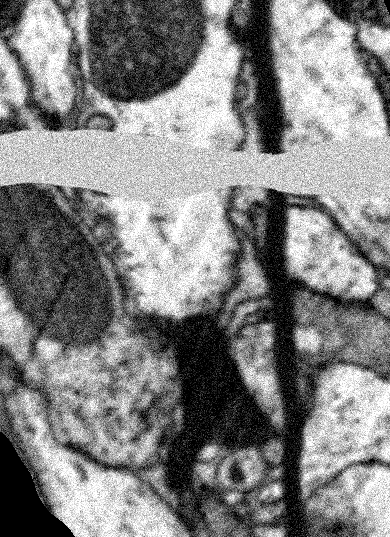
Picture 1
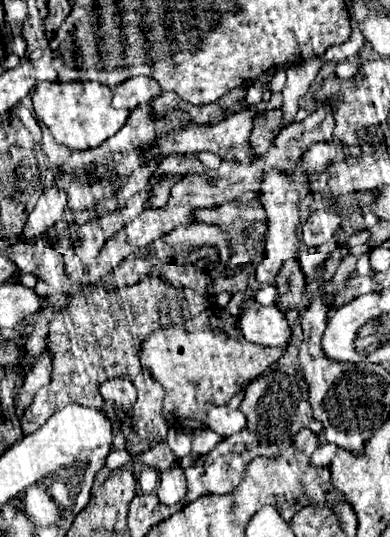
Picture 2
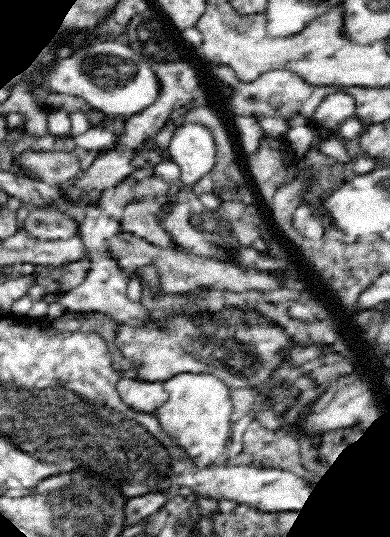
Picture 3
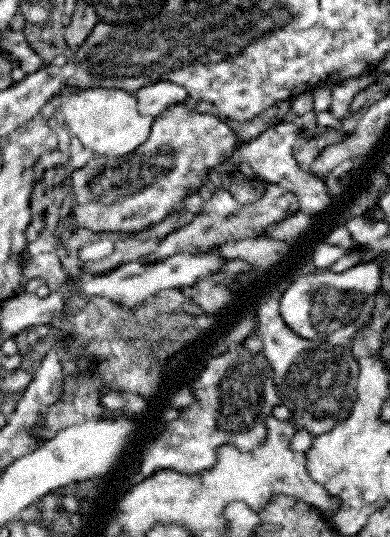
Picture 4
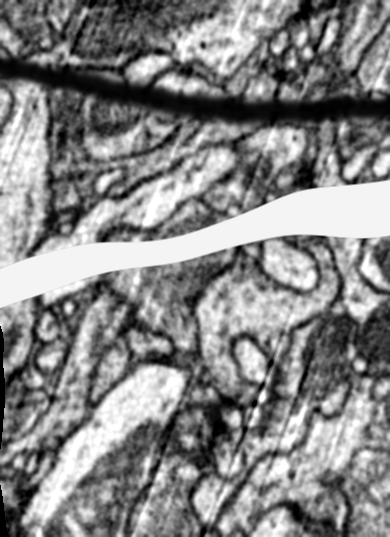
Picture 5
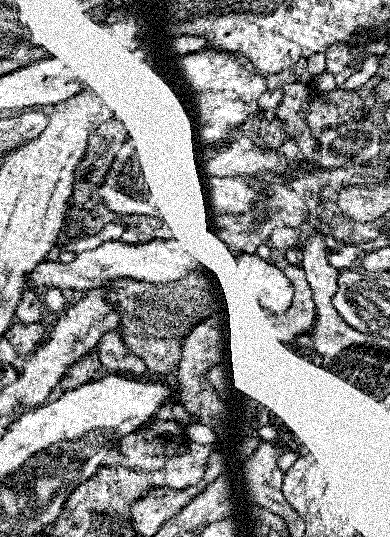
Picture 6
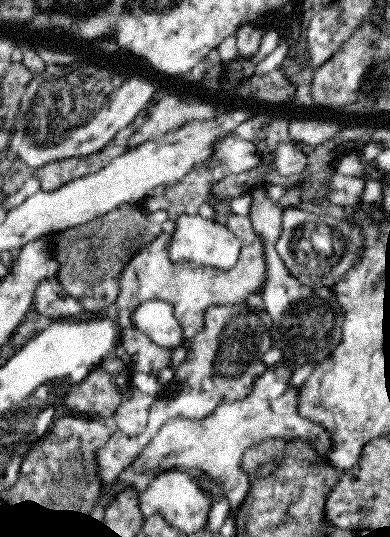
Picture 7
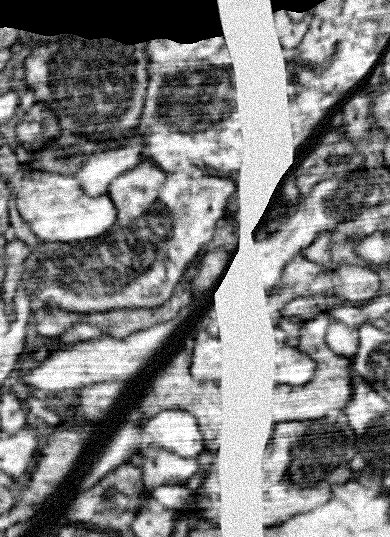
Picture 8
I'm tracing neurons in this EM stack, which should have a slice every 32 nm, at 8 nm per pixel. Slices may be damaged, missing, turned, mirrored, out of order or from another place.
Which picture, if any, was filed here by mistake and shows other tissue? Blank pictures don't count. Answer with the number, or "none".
1

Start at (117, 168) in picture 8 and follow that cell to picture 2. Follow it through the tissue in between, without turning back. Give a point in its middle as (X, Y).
(128, 96)

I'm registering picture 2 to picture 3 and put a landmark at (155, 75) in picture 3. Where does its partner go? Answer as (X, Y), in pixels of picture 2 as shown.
(341, 357)

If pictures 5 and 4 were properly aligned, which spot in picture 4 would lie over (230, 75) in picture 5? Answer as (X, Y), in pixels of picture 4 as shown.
(245, 120)

